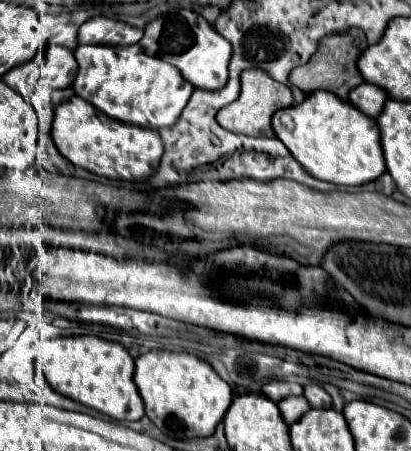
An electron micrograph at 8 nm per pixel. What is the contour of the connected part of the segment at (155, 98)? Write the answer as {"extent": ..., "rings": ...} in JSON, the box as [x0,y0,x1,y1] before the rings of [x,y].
{"extent":[72,44,194,128],"rings":[[[140,44],[130,46],[78,46],[74,56],[80,64],[78,76],[72,84],[74,92],[92,102],[100,112],[114,120],[144,126],[144,128],[166,128],[176,124],[184,106],[194,92],[194,86],[182,78],[182,74],[168,62],[148,56]]]}

